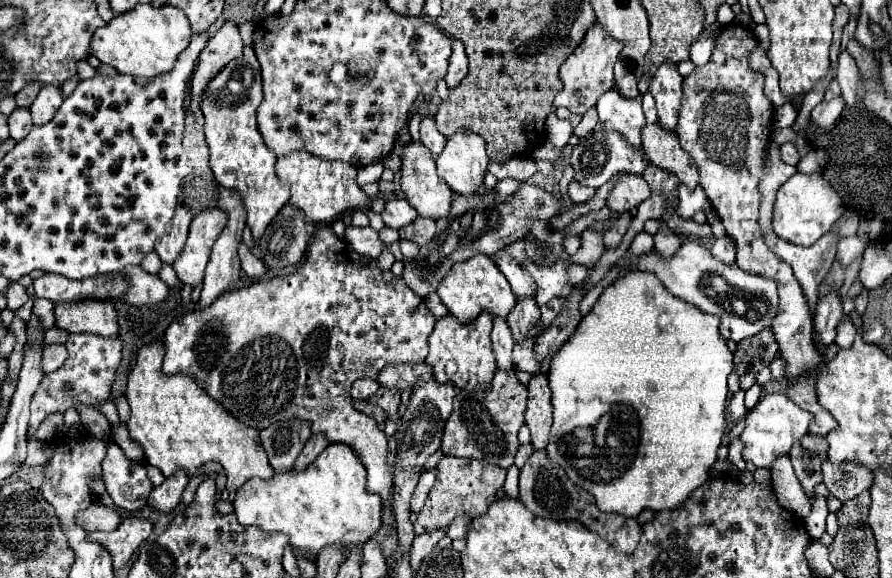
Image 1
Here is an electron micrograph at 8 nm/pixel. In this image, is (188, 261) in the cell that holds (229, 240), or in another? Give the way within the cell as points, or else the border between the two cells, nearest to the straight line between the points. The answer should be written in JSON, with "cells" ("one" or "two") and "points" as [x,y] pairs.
{"cells":"two","points":[[201,286],[204,284],[205,270],[210,260],[212,247],[226,228],[228,222],[228,214],[218,206]]}

